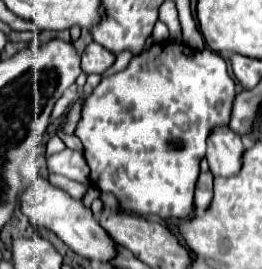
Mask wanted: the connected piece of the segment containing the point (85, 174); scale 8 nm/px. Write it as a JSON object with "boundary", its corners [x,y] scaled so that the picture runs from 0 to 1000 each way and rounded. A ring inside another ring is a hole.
{"boundary":[[[240,558],[225,572],[202,572],[179,587],[179,625],[195,647],[233,647],[256,662],[286,662],[302,677],[340,669],[340,617],[309,565],[286,558]]]}

